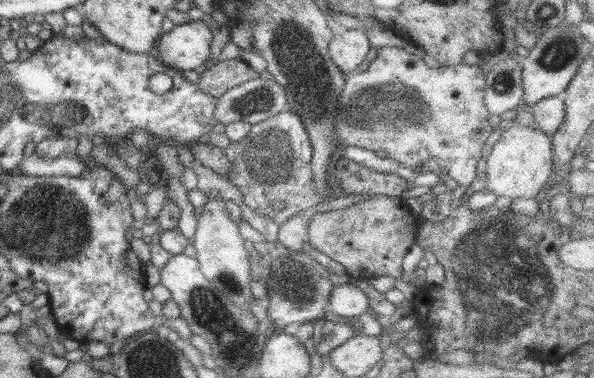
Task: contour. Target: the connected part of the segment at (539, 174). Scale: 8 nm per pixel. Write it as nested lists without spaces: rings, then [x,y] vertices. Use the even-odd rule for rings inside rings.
[[[512,123],[509,129],[503,130],[503,134],[485,157],[484,187],[496,197],[531,199],[542,196],[552,174],[553,154],[550,140],[535,128]]]

